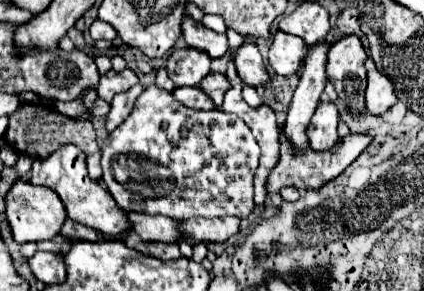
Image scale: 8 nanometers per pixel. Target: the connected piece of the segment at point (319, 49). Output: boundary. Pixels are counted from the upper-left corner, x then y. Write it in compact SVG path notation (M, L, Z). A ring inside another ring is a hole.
M323 41L309 51L309 55L305 59L303 75L293 93L293 101L289 105L283 131L287 131L287 137L291 139L291 143L295 147L309 147L305 129L321 101L321 93L327 83L325 65L327 65L329 47L331 47L331 41Z

